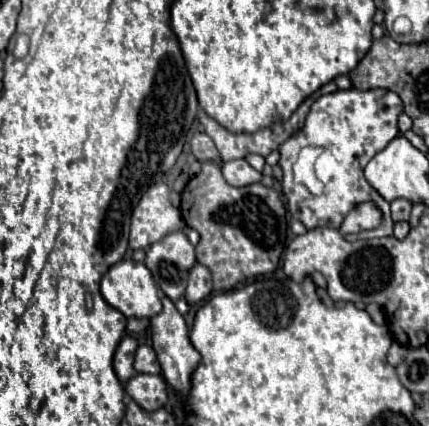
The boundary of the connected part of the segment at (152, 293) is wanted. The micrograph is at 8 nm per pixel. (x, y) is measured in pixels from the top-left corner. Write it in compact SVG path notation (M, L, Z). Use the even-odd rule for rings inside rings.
M121 260L101 280L103 298L127 318L151 318L161 312L157 284L143 262Z

